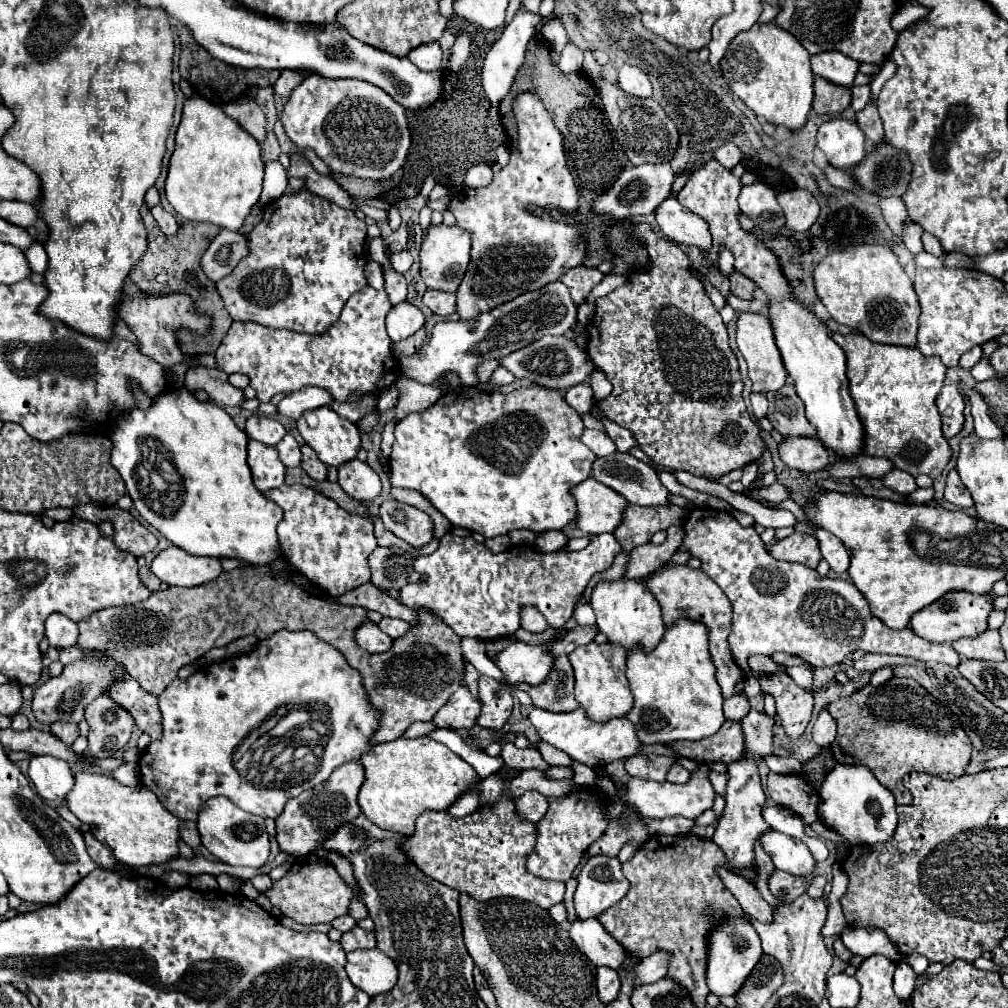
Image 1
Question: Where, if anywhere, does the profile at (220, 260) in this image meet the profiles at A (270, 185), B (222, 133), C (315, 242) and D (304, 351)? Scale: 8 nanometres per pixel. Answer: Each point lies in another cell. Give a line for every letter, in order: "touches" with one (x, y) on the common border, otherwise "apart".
A: apart
B: touches (229, 229)
C: touches (238, 262)
D: apart

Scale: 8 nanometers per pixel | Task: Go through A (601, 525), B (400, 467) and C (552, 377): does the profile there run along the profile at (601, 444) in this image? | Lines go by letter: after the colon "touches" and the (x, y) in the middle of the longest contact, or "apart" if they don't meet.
A: apart
B: touches (586, 444)
C: apart

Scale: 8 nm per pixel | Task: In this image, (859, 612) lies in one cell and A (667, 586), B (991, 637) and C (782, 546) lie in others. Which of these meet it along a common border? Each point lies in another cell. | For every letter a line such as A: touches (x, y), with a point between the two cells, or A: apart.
A: touches (731, 617)
B: touches (955, 651)
C: touches (788, 560)

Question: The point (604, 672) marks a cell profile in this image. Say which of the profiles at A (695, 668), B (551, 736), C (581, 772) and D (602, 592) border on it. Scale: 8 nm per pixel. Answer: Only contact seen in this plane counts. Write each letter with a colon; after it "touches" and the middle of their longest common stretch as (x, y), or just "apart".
A: touches (628, 685)
B: touches (598, 720)
C: apart
D: touches (618, 644)

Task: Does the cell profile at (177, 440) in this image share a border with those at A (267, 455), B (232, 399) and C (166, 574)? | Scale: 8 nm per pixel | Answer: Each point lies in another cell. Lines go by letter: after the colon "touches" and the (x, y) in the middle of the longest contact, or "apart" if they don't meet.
A: touches (250, 469)
B: touches (218, 404)
C: touches (195, 554)

